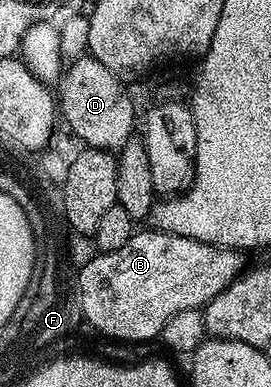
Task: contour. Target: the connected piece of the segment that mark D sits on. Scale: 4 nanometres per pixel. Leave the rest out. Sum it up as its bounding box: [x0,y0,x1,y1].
[60,56,135,152]

